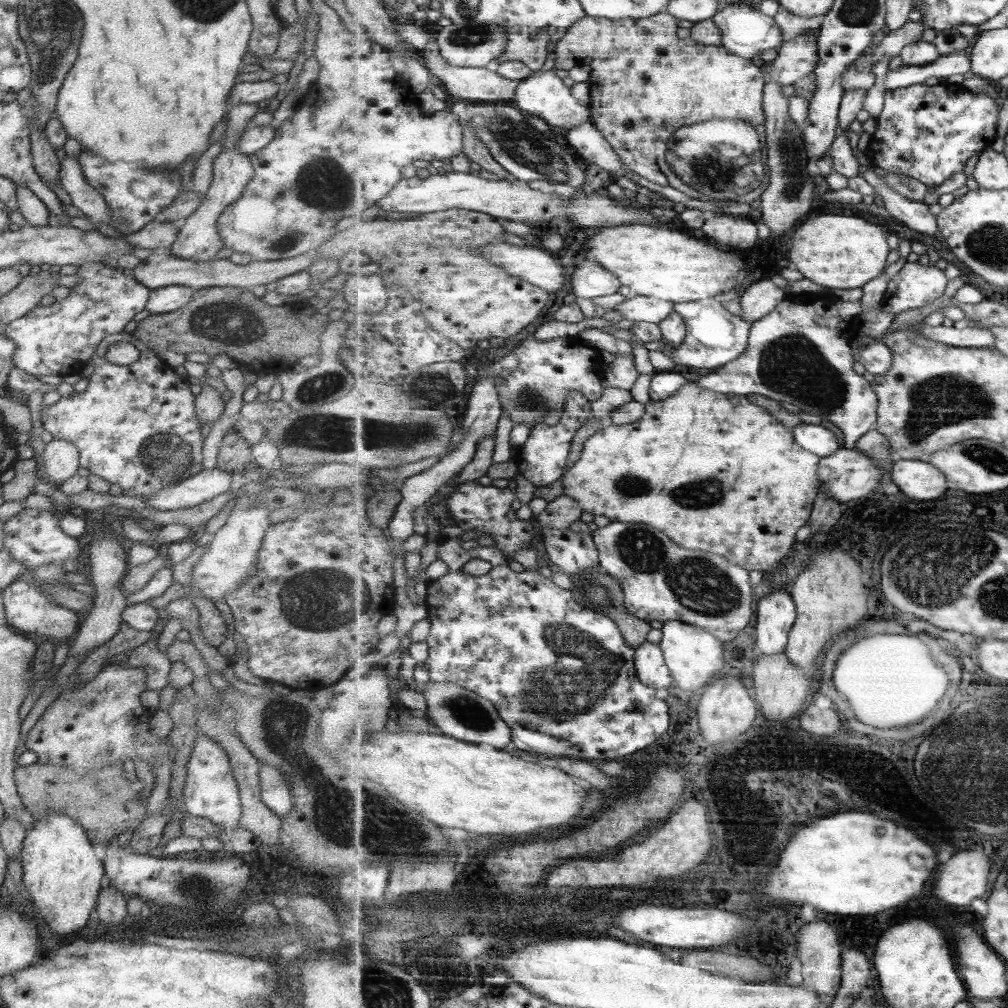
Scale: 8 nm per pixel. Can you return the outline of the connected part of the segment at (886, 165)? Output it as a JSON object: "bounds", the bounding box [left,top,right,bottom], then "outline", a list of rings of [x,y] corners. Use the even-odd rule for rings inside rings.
{"bounds":[867,82,1002,188],"outline":[[[940,82],[933,86],[920,84],[895,91],[889,90],[884,112],[878,117],[879,125],[872,136],[867,152],[872,163],[888,173],[907,174],[931,188],[938,188],[955,174],[964,172],[970,158],[981,155],[996,142],[1000,110],[1002,110],[1002,101],[997,101],[986,92],[972,93],[962,84]]]}

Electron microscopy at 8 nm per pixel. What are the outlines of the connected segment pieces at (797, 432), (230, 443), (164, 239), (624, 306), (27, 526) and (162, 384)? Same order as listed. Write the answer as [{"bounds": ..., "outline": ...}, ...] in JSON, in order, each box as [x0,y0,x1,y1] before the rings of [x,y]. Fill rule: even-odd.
[{"bounds":[794,422,840,458],"outline":[[[802,422],[794,428],[794,435],[804,448],[819,454],[822,458],[832,456],[840,448],[838,436],[826,426]]]},{"bounds":[217,427,259,474],"outline":[[[234,427],[229,428],[228,434],[224,435],[223,443],[217,458],[217,467],[224,472],[242,474],[248,468],[257,469],[259,464],[252,456],[253,444],[242,438]]]},{"bounds":[126,219,179,248],"outline":[[[157,219],[136,233],[126,235],[126,240],[138,248],[169,248],[177,240],[179,224]]]},{"bounds":[617,295,674,324],"outline":[[[636,295],[617,306],[617,311],[628,320],[660,324],[674,310],[674,303],[658,297]]]},{"bounds":[4,508,83,572],"outline":[[[36,508],[22,509],[16,516],[12,516],[4,522],[5,534],[4,546],[13,557],[23,562],[26,568],[38,568],[60,565],[66,572],[74,572],[74,568],[83,567],[78,562],[80,558],[80,544],[73,536],[68,536],[60,528],[58,514],[49,511],[40,511]]]},{"bounds":[41,333,205,500],"outline":[[[132,333],[109,335],[98,343],[91,360],[94,370],[88,376],[89,385],[83,392],[74,391],[71,395],[60,397],[58,402],[49,407],[42,408],[41,422],[46,432],[50,432],[54,439],[64,439],[78,447],[81,466],[109,483],[120,486],[126,496],[142,500],[165,486],[198,474],[203,469],[205,438],[202,436],[203,426],[196,414],[196,396],[187,378],[176,373],[173,367]],[[119,341],[128,341],[140,350],[136,362],[124,366],[106,360],[108,347]]]}]

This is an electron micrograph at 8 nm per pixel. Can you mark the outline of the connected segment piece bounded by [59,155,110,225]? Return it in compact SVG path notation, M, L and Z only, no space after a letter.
M66 155L61 160L59 175L61 188L72 198L72 205L81 210L93 222L108 224L110 210L104 201L104 196L86 182L78 159Z

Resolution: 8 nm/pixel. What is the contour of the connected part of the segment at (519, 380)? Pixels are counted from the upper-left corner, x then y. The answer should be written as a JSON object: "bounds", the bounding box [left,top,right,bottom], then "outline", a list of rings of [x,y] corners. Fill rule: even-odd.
{"bounds":[497,336,606,427],"outline":[[[530,336],[514,350],[520,360],[518,368],[505,379],[497,377],[503,405],[513,422],[535,427],[544,422],[548,410],[564,414],[567,398],[572,391],[583,392],[592,404],[602,398],[606,386],[602,376],[604,358],[600,350],[576,342],[580,340],[572,336],[553,340],[538,340],[536,336]]]}

